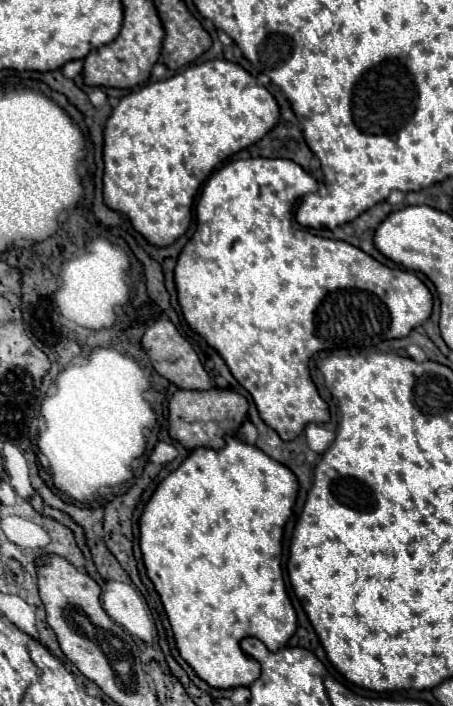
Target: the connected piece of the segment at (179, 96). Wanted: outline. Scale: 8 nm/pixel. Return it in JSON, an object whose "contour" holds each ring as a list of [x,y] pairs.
{"contour":[[[213,59],[201,65],[145,85],[125,95],[113,107],[103,129],[103,199],[111,211],[127,215],[131,227],[151,245],[165,247],[175,243],[191,223],[191,207],[207,177],[231,155],[259,141],[279,121],[279,107],[273,95],[257,83],[243,67]]]}

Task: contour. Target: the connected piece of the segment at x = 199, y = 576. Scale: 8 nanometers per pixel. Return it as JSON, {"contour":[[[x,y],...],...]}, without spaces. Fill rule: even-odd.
{"contour":[[[229,437],[225,447],[219,451],[213,449],[205,449],[199,447],[195,449],[181,465],[179,469],[175,469],[171,475],[167,475],[159,487],[155,489],[155,493],[151,495],[149,503],[143,509],[143,515],[139,519],[139,547],[143,553],[143,563],[147,569],[147,577],[153,581],[155,591],[161,597],[161,603],[165,607],[165,613],[169,617],[171,629],[173,629],[173,637],[175,637],[175,645],[181,653],[181,657],[185,659],[185,663],[197,673],[197,677],[201,677],[207,685],[215,687],[215,689],[231,689],[231,687],[249,687],[257,677],[259,677],[259,663],[247,655],[243,655],[243,651],[239,649],[239,641],[243,637],[257,637],[265,643],[265,647],[269,649],[281,649],[291,635],[297,629],[297,615],[295,609],[289,601],[289,595],[285,591],[285,581],[283,581],[283,571],[281,571],[281,539],[283,539],[283,527],[285,521],[291,515],[293,503],[297,497],[297,479],[295,475],[281,463],[273,461],[271,457],[267,457],[261,449],[247,445],[235,437]]]}

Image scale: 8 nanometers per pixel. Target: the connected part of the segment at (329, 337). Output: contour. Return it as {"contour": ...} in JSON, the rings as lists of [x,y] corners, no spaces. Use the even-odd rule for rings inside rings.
{"contour":[[[257,157],[257,159],[229,161],[227,165],[217,169],[209,177],[209,181],[205,183],[205,187],[201,191],[201,197],[197,201],[197,229],[195,229],[193,237],[189,239],[189,243],[179,253],[179,259],[177,259],[177,265],[175,265],[175,273],[173,273],[177,299],[179,299],[179,305],[181,305],[181,311],[183,311],[183,317],[187,321],[187,325],[199,337],[203,337],[209,343],[209,347],[213,347],[223,357],[223,361],[227,363],[231,375],[239,381],[241,387],[245,387],[251,393],[261,419],[273,431],[277,431],[277,435],[283,441],[295,439],[303,431],[303,427],[307,423],[327,423],[329,421],[329,409],[327,409],[325,401],[319,397],[319,393],[317,393],[317,389],[315,389],[315,385],[311,381],[311,375],[309,375],[307,363],[309,363],[311,355],[315,355],[317,351],[335,349],[335,347],[337,349],[339,347],[367,349],[367,347],[373,347],[373,345],[377,345],[377,343],[381,343],[385,339],[407,337],[411,329],[415,329],[417,325],[427,321],[427,317],[431,315],[431,309],[433,309],[433,297],[431,297],[429,289],[425,287],[425,283],[417,275],[413,275],[409,271],[403,271],[403,269],[397,269],[395,277],[393,277],[393,269],[381,265],[379,261],[375,261],[373,257],[363,253],[361,249],[357,249],[357,247],[353,247],[353,245],[349,245],[345,241],[333,241],[333,239],[317,237],[317,235],[313,235],[309,231],[299,229],[293,223],[293,205],[303,195],[313,193],[315,189],[317,189],[317,181],[313,177],[309,177],[297,163],[293,163],[289,159],[263,159],[263,157]]]}

